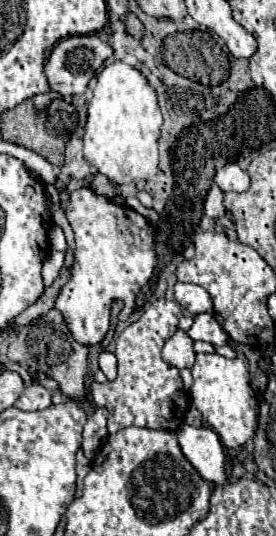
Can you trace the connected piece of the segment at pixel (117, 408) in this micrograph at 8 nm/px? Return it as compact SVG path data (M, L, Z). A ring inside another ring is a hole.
M156 299L142 317L128 325L116 339L118 375L114 381L92 383L90 393L98 407L108 411L108 433L120 431L124 427L148 427L148 429L168 429L178 431L184 423L184 415L190 409L188 393L180 379L180 371L166 363L160 355L164 343L178 331L178 321L182 309L170 299Z

